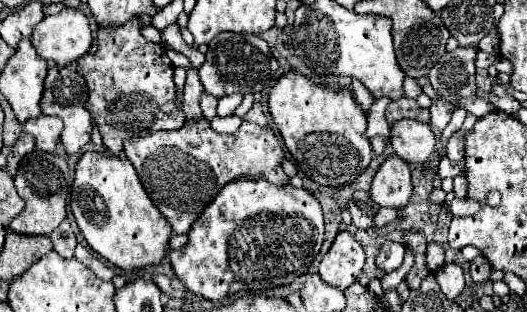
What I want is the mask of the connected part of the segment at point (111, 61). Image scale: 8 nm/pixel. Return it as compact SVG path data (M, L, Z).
M137 19L119 27L99 27L97 43L99 49L95 53L87 53L77 61L77 71L87 81L89 99L85 107L99 123L107 151L119 155L125 139L143 137L155 131L173 131L185 125L181 109L171 115L161 109L167 101L175 99L173 63L163 45L155 45L141 35Z

